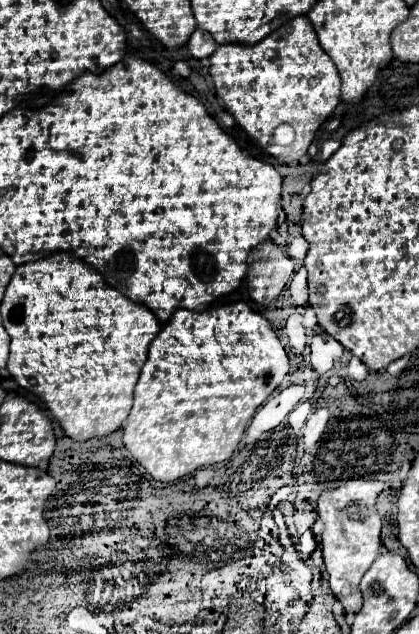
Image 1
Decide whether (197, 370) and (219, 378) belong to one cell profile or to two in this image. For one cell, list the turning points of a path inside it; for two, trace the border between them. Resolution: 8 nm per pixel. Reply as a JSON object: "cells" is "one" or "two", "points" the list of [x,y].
{"cells":"one","points":[[207,374]]}

